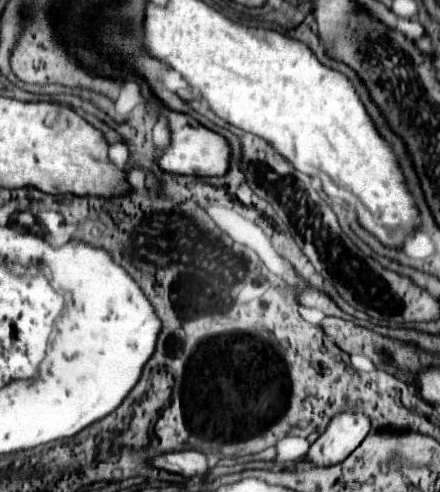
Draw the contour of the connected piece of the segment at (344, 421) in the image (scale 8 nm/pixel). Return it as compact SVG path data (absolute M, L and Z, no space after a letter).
M341 412L331 420L325 434L311 444L307 460L319 468L335 466L343 462L363 442L369 430L371 422L363 414Z

